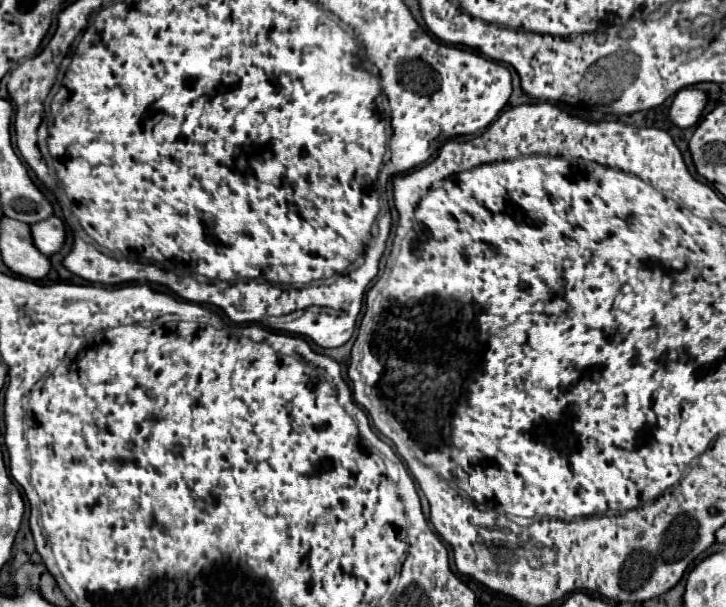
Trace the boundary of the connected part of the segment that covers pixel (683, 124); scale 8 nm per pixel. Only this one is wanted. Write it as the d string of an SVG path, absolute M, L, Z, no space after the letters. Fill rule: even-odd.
M684 89L684 91L678 91L676 97L672 99L668 117L676 127L688 129L700 121L704 105L706 105L706 93L704 91Z

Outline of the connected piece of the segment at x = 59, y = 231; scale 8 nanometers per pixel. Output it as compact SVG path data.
M54 215L44 219L42 223L32 223L30 233L34 247L44 255L56 253L64 243L64 223Z

